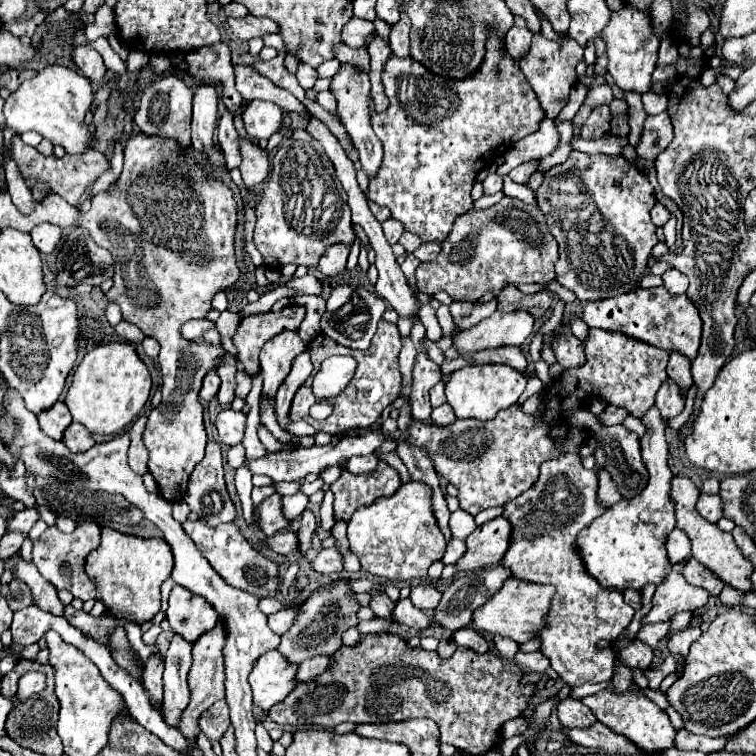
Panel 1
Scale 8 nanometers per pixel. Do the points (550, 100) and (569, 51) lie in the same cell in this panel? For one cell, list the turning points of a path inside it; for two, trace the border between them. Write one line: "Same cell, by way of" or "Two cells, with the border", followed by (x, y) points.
Same cell, by way of (547, 91)

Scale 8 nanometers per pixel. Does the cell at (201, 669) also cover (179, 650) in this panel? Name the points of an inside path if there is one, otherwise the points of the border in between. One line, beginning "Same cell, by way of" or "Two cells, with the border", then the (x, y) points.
Two cells, with the border (178, 728), (181, 722), (182, 714), (184, 713), (184, 710), (189, 706), (190, 703), (188, 674), (190, 671), (190, 666), (192, 665), (193, 644)

